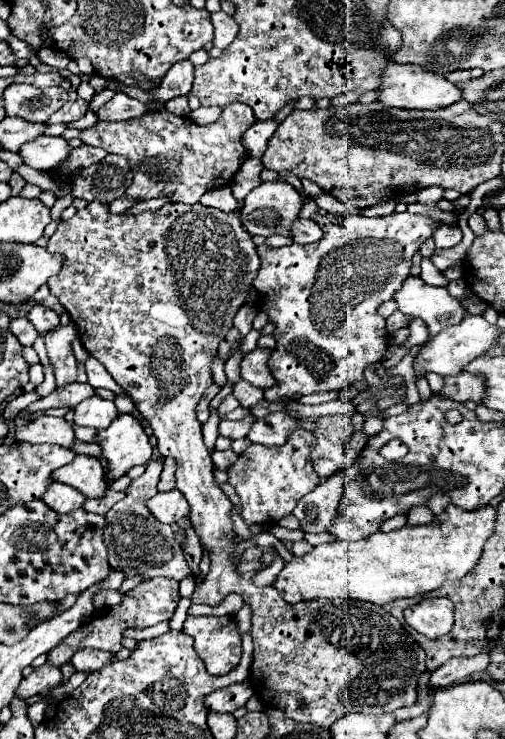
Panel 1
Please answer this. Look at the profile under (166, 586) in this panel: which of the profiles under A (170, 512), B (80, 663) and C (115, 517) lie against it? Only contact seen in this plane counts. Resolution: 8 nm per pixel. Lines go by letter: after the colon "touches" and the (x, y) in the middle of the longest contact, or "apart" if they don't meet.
A: apart
B: touches (91, 648)
C: touches (163, 576)

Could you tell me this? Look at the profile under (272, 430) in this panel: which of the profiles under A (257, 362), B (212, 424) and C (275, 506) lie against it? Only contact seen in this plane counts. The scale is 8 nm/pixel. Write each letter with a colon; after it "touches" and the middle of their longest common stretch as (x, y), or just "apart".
A: apart
B: apart
C: touches (275, 445)

